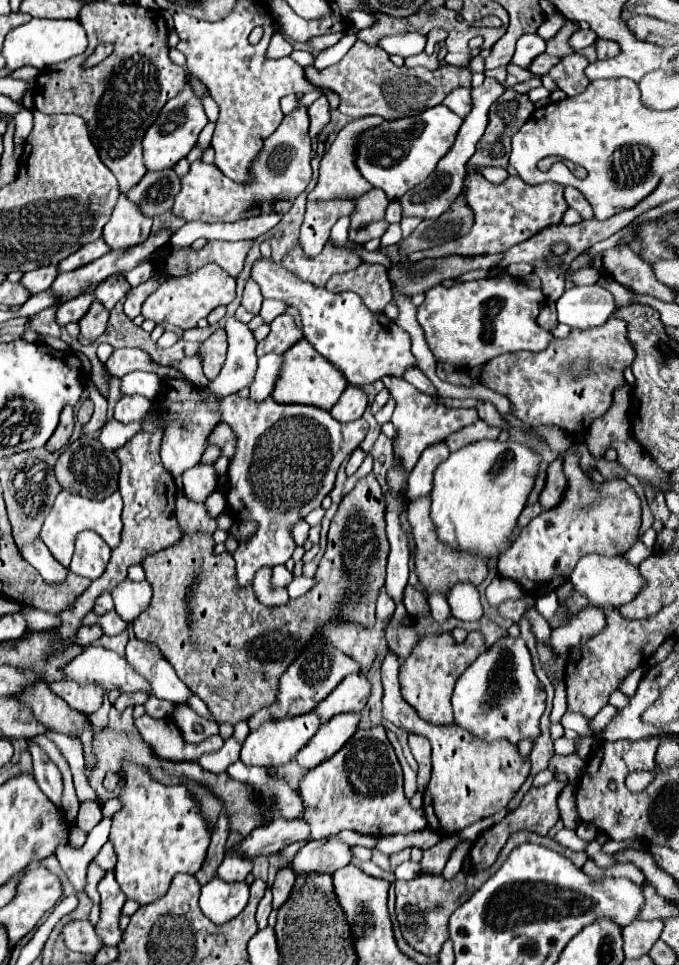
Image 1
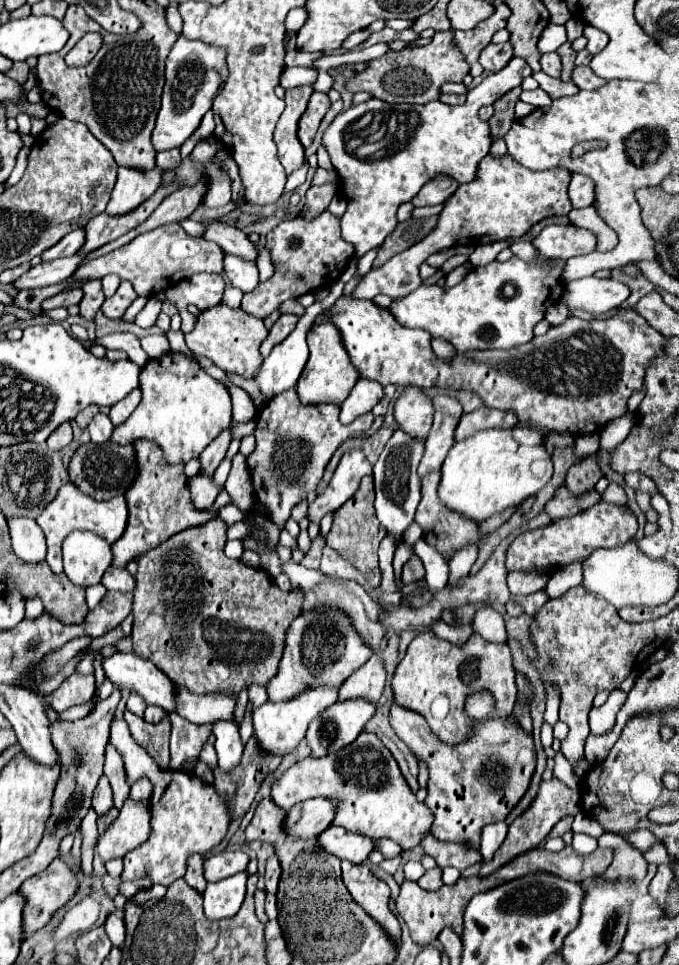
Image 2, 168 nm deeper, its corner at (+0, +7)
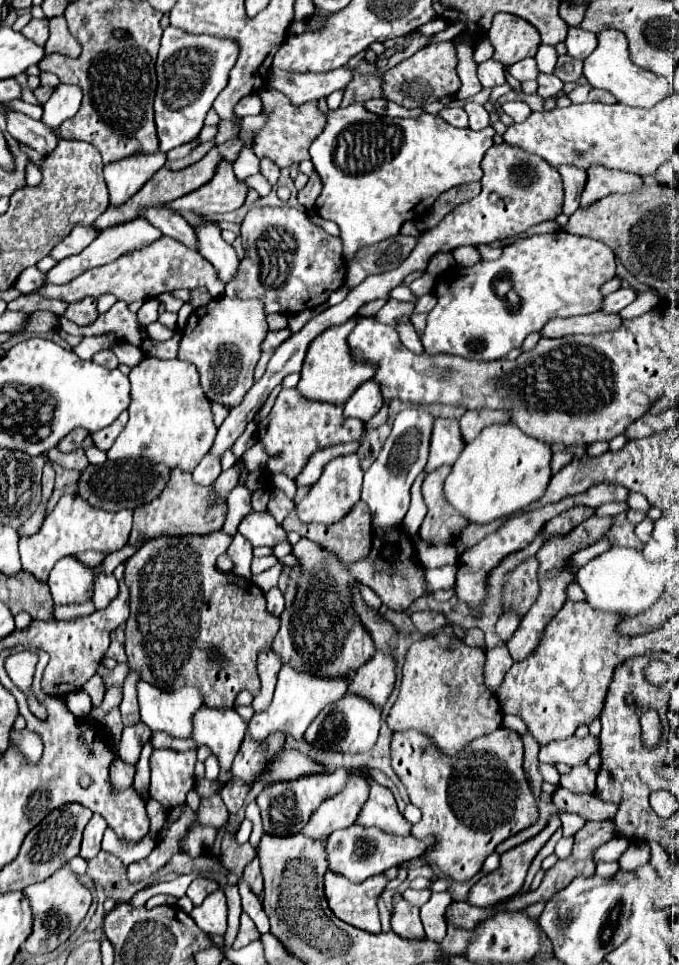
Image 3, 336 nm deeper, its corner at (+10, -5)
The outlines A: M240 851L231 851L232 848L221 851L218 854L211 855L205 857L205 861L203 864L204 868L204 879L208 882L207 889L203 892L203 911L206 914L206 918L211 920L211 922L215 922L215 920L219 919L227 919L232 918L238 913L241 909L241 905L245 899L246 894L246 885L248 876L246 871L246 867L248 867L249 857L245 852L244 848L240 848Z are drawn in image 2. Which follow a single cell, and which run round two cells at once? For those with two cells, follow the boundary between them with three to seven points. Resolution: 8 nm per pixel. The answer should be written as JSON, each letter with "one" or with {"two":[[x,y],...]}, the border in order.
{"A":{"two":[[244,872],[231,874],[226,878],[208,883]]}}

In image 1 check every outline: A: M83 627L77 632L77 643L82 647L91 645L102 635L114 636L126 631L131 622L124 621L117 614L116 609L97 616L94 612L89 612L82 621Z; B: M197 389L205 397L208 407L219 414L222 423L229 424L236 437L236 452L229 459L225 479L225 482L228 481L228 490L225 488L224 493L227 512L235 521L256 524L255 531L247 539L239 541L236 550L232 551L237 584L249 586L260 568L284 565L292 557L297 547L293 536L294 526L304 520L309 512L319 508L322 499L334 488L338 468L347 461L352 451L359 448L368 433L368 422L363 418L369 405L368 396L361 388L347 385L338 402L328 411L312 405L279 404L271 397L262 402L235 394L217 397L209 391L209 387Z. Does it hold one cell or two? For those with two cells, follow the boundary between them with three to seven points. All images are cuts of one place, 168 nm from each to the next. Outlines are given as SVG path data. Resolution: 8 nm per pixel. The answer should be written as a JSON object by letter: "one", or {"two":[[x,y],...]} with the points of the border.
{"A":{"two":[[83,625],[96,623],[104,634]]},"B":{"two":[[330,411],[329,413],[337,421],[341,422],[362,417]]}}

